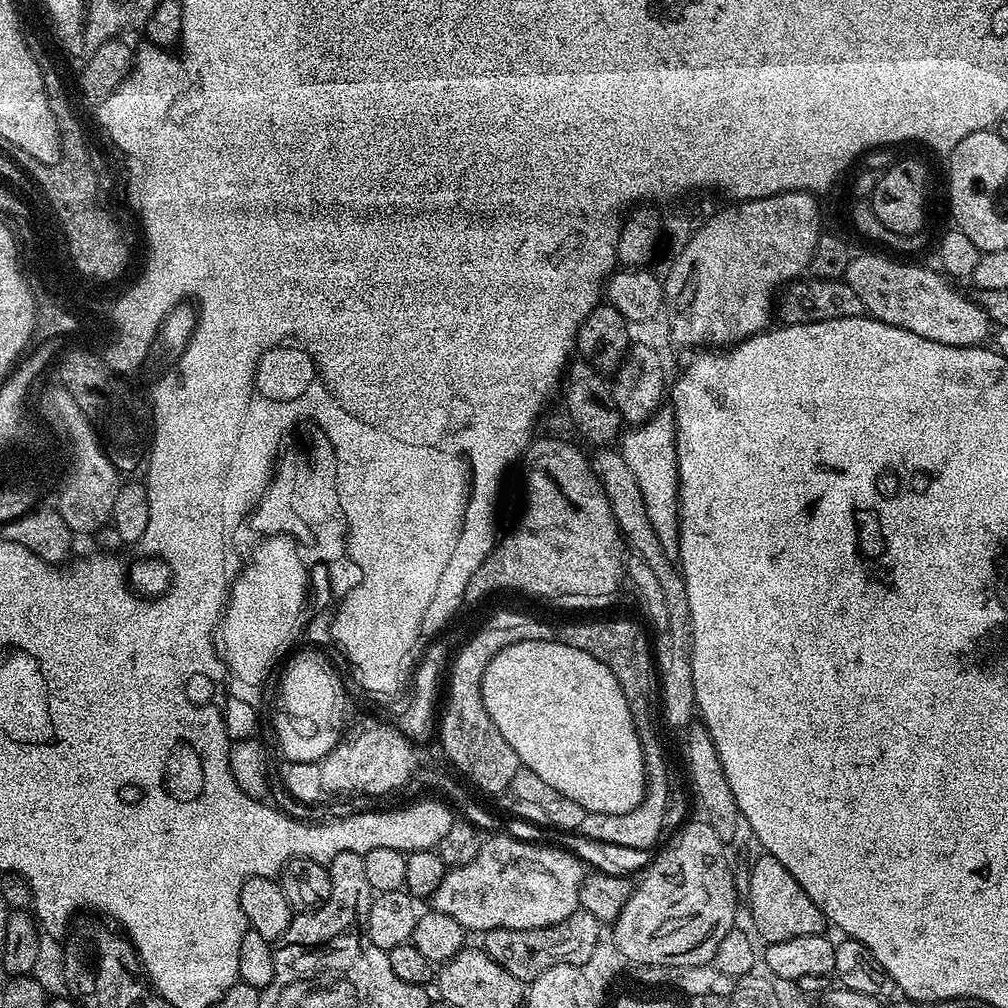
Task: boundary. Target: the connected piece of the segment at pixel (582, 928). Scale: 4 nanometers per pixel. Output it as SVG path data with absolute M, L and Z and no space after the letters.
M578 910L570 914L560 924L546 926L545 928L531 928L530 930L510 930L509 928L495 928L483 933L482 947L502 970L514 974L521 982L531 982L538 978L550 966L563 964L584 965L590 959L590 954L602 939L602 921L594 918L594 914Z

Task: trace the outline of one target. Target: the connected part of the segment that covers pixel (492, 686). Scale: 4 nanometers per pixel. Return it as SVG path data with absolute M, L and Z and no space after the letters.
M560 638L550 641L514 642L514 646L506 646L506 650L494 654L490 666L486 666L486 674L482 678L482 702L486 706L486 714L490 714L494 726L498 726L498 734L502 734L502 738L506 738L506 742L510 742L510 750L514 750L514 754L518 754L521 765L532 770L534 774L538 774L538 777L542 778L547 785L558 790L558 794L576 802L587 813L626 814L630 810L634 810L634 806L638 806L638 802L643 801L648 784L647 770L644 768L643 748L635 730L634 720L631 718L630 708L627 706L626 696L623 694L618 678L611 672L608 665L604 665L583 650L564 644L563 639Z

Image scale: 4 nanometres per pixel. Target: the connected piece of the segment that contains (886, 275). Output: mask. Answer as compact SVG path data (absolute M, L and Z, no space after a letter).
M878 254L853 255L845 268L844 281L857 298L862 302L865 311L873 319L886 322L887 325L898 326L911 333L913 336L926 338L929 343L940 345L952 345L959 348L977 347L981 345L987 334L992 330L992 324L987 314L975 299L966 298L956 290L943 273L918 266L916 264L904 264Z

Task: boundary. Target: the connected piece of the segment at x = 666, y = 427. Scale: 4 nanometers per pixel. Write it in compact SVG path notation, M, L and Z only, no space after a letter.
M661 406L643 425L629 427L622 435L618 451L626 466L633 471L646 502L646 516L666 558L676 562L680 558L680 479L676 461L676 414L670 406Z

